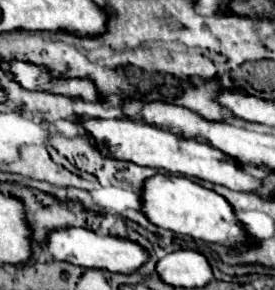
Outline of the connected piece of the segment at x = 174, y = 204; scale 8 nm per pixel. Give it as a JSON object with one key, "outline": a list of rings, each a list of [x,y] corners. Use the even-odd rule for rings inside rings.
{"outline":[[[157,173],[145,179],[141,189],[141,211],[157,227],[171,229],[193,239],[203,239],[209,243],[235,245],[239,249],[247,247],[247,233],[237,225],[233,207],[215,191],[205,189],[203,185],[171,173]]]}

